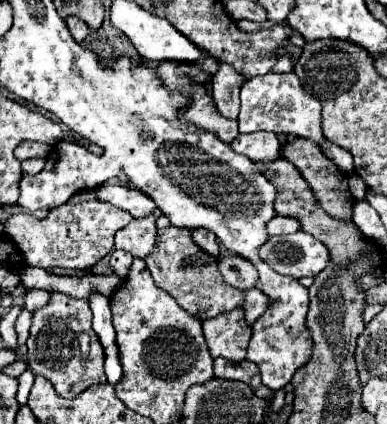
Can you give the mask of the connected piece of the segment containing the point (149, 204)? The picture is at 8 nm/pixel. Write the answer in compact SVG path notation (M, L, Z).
M104 184L98 190L98 198L104 202L110 202L118 208L128 210L134 218L146 218L148 214L158 216L158 206L152 202L144 192L136 188L126 188L118 184Z

